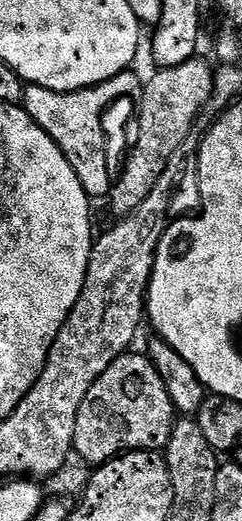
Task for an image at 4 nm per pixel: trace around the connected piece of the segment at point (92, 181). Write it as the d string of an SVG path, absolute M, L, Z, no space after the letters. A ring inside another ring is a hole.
M133 70L121 71L116 77L95 87L85 87L79 91L53 91L33 85L22 92L21 106L56 141L60 153L68 157L68 165L76 169L80 185L91 200L105 200L114 188L114 180L122 172L123 160L118 159L118 147L125 148L126 130L131 130L142 101L143 80L133 75Z

